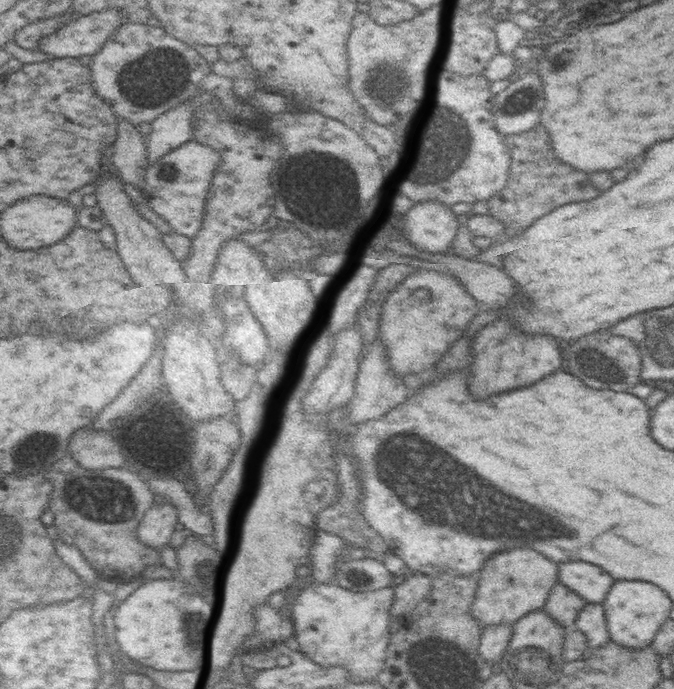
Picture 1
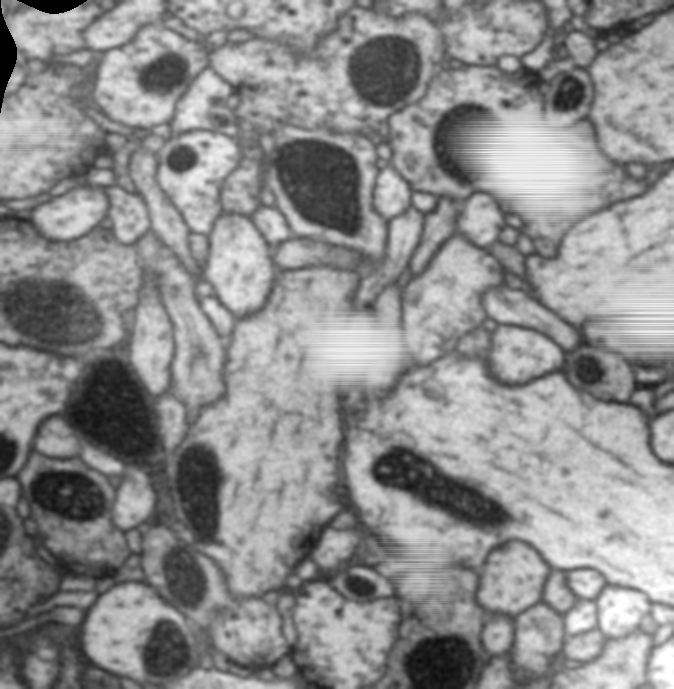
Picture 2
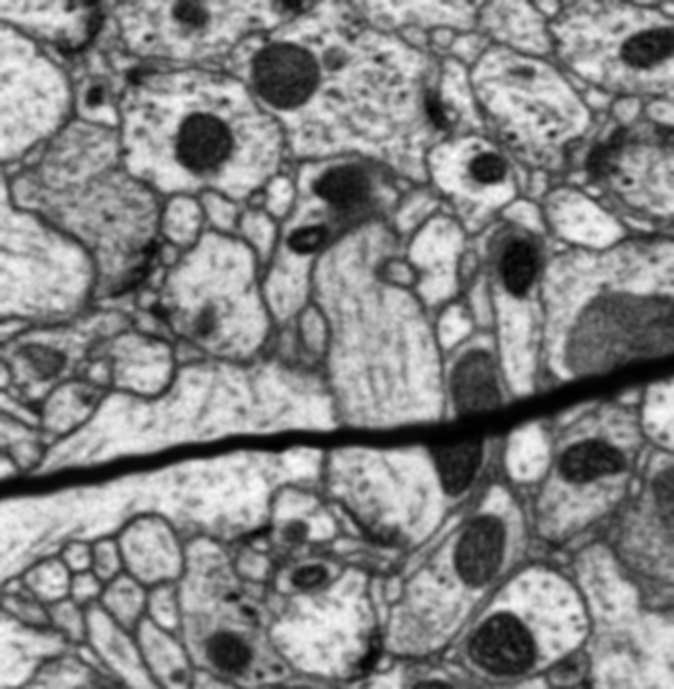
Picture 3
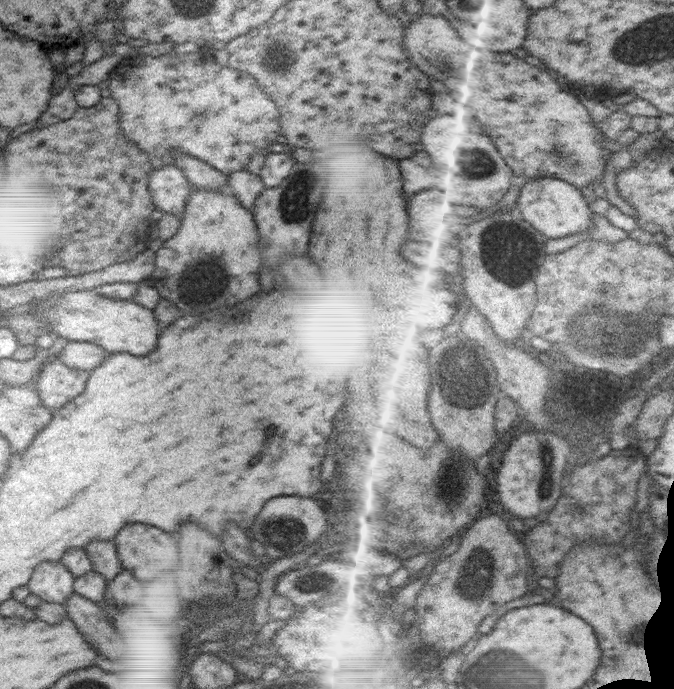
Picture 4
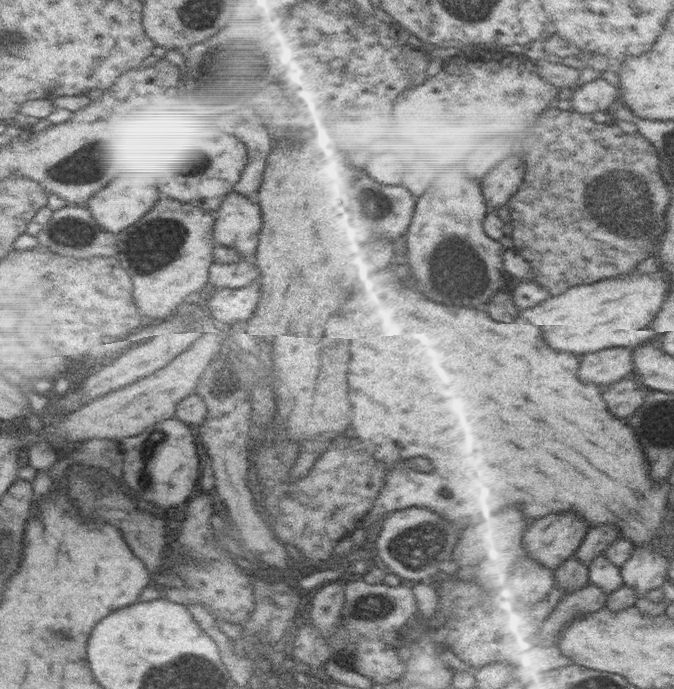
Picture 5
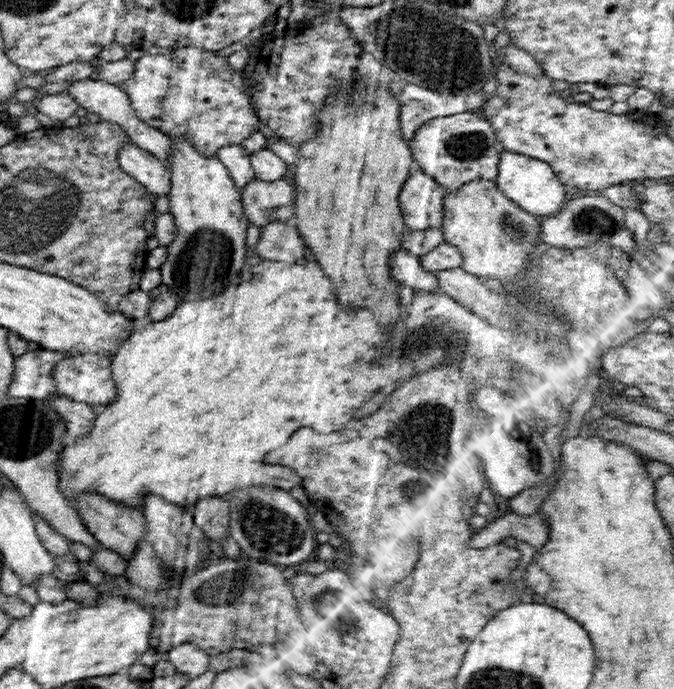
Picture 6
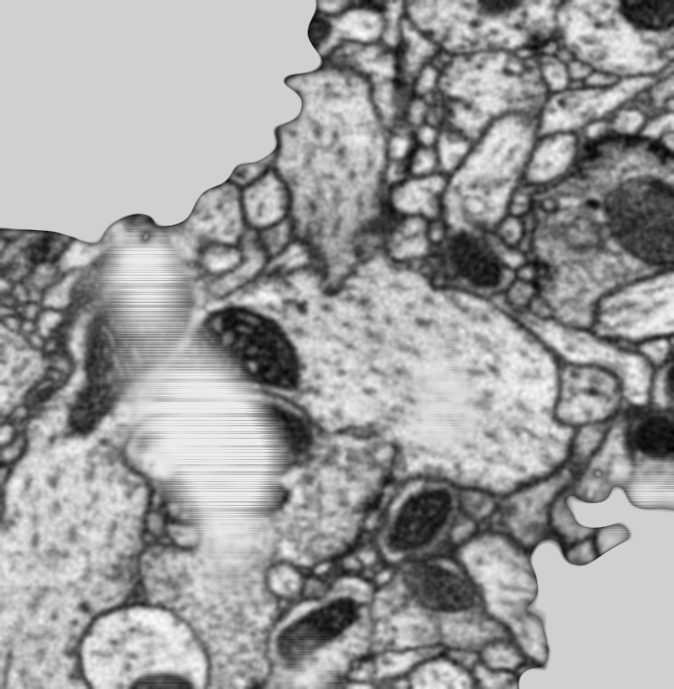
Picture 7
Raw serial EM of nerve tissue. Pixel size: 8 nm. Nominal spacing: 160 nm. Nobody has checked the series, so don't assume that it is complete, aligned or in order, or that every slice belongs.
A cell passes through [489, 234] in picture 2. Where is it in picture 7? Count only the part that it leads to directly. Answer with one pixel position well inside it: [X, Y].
[553, 157]

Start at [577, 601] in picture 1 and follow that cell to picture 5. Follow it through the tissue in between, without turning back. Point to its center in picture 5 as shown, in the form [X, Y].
[598, 539]

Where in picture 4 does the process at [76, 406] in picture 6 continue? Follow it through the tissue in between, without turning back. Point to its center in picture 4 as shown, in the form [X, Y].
[56, 385]

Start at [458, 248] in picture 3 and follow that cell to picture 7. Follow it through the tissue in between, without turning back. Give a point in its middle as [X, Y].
[266, 201]

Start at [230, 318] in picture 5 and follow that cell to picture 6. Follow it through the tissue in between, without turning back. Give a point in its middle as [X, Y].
[403, 266]

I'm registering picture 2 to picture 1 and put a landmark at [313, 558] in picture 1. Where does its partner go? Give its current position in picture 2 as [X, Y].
[314, 566]

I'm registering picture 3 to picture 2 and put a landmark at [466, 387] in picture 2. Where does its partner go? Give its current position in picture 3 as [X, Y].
[212, 408]

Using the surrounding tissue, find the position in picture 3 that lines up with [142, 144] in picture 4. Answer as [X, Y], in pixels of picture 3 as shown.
[142, 162]

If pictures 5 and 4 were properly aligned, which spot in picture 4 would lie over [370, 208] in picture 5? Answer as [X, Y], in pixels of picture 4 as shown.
[287, 204]

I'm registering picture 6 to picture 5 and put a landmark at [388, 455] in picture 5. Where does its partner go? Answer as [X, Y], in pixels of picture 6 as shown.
[306, 443]

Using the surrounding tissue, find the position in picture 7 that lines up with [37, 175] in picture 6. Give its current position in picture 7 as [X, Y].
[641, 180]

